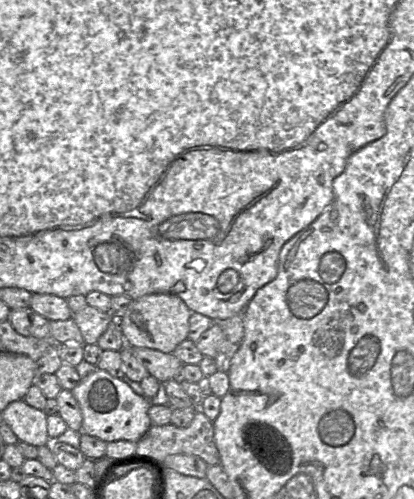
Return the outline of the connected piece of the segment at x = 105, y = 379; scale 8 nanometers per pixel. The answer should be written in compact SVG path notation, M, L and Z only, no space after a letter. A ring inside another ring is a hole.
M97 368L80 380L72 390L82 412L82 434L97 437L105 442L127 440L138 442L153 425L149 418L151 400L136 394L122 379Z

